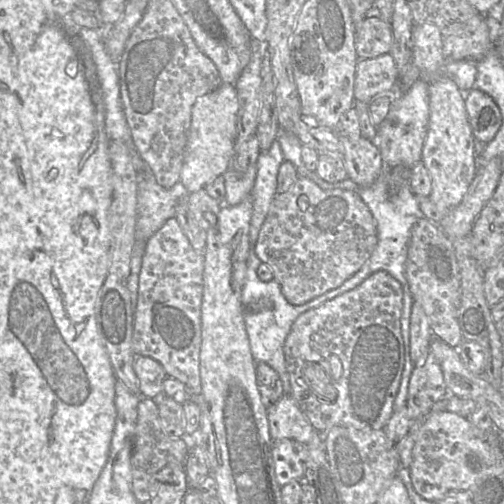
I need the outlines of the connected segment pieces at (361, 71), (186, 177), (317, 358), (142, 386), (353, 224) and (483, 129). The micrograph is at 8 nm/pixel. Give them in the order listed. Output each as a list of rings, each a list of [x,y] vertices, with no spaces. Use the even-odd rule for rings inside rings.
[[[390,53],[359,59],[354,84],[355,100],[368,104],[375,96],[394,90],[398,81],[399,72]]]
[[[222,83],[217,89],[199,97],[192,107],[191,124],[180,172],[180,182],[188,193],[196,192],[223,175],[234,156],[234,142],[239,100],[234,85]]]
[[[377,271],[373,274],[371,274],[369,277],[367,277],[359,286],[356,288],[347,291],[341,295],[338,295],[337,297],[333,298],[332,300],[326,301],[320,306],[313,308],[311,310],[308,310],[304,313],[302,313],[293,323],[291,330],[289,334],[287,335],[287,338],[284,343],[284,356],[285,356],[285,365],[286,365],[286,371],[289,376],[289,383],[290,383],[290,395],[294,398],[294,400],[297,402],[300,410],[310,423],[310,425],[313,427],[314,430],[316,430],[318,433],[326,433],[329,429],[331,429],[334,426],[343,425],[343,426],[351,426],[359,430],[380,430],[383,429],[388,421],[390,420],[392,414],[395,411],[395,399],[399,391],[402,374],[405,366],[405,356],[404,356],[404,342],[401,332],[401,314],[402,314],[402,308],[403,308],[403,302],[404,302],[404,293],[403,293],[403,287],[402,285],[389,273],[386,271]],[[331,355],[337,355],[342,363],[343,367],[343,373],[342,376],[337,379],[337,381],[333,380],[331,375],[331,369],[330,369],[330,356]],[[306,362],[316,362],[318,363],[326,372],[327,376],[331,379],[334,387],[337,390],[337,397],[335,400],[327,400],[324,398],[321,398],[317,394],[315,394],[311,388],[309,387],[306,377],[302,373],[302,367]]]
[[[136,355],[133,368],[139,381],[139,394],[143,398],[157,400],[163,394],[163,381],[167,374],[156,360]]]
[[[298,175],[287,191],[274,195],[259,231],[255,253],[271,269],[285,299],[297,306],[340,287],[362,268],[377,242],[376,221],[356,192],[322,189],[309,178]]]
[[[476,87],[464,92],[465,108],[476,140],[492,141],[502,124],[499,107],[491,96]]]

